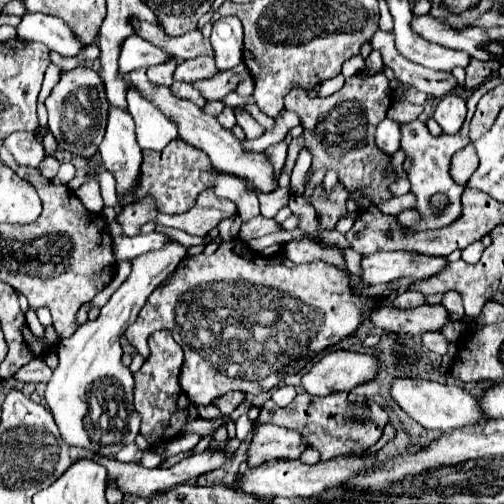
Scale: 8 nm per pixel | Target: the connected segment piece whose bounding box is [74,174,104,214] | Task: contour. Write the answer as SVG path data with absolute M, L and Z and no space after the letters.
M88 174L88 180L81 185L74 193L79 200L90 210L90 212L102 212L104 208L104 202L102 202L102 196L100 196L100 188L98 188L98 182L94 180L96 174Z

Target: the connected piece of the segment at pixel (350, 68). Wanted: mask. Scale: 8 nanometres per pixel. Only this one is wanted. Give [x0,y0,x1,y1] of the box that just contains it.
[342,56,364,78]

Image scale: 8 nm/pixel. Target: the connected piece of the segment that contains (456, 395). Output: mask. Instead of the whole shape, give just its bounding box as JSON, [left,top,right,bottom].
[390,378,486,432]

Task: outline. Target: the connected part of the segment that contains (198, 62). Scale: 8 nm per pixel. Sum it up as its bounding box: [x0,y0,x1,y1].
[174,56,216,82]

